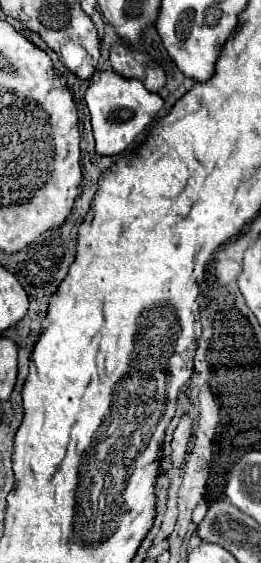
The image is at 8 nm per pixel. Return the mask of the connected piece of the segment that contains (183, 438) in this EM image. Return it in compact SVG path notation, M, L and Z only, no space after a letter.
M182 417L174 439L172 439L172 461L174 465L180 465L186 459L186 451L188 451L188 441L192 437L192 429L190 429L190 419Z

